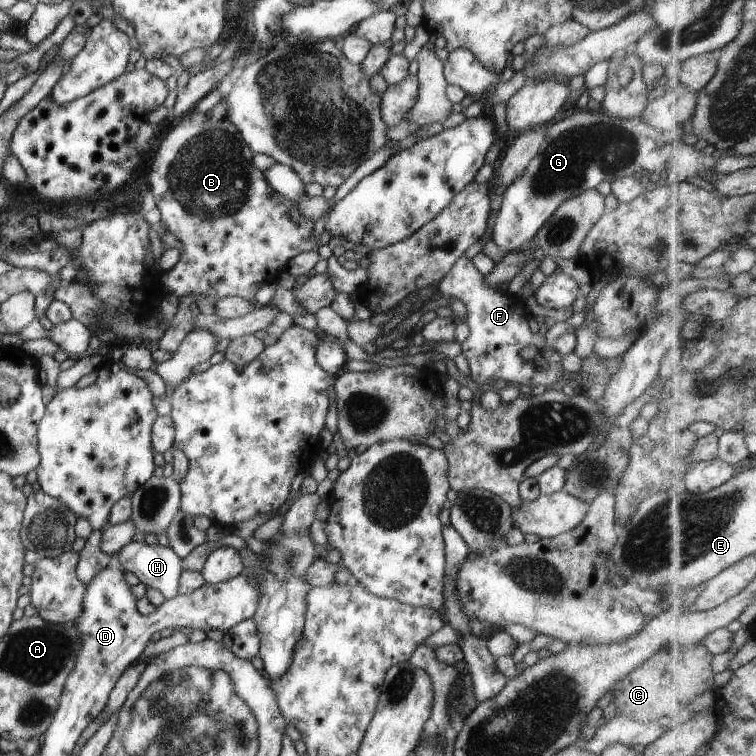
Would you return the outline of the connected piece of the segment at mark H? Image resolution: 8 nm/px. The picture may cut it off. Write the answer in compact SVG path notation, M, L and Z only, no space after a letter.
M127 542L117 553L117 560L124 572L137 577L146 588L159 590L165 600L177 596L181 558L171 548L158 543Z

